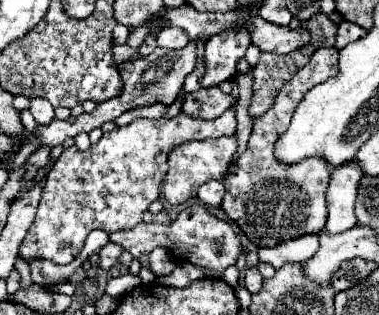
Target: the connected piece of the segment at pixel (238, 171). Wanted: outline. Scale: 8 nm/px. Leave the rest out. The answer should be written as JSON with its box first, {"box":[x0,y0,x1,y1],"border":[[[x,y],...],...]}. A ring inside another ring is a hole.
{"box":[221,47,339,247],"border":[[[335,47],[317,49],[311,61],[291,77],[275,97],[275,103],[261,117],[253,119],[253,133],[247,143],[245,153],[229,167],[229,173],[223,179],[225,195],[221,209],[231,221],[235,221],[249,241],[257,247],[275,247],[283,241],[291,241],[309,233],[321,233],[327,221],[327,203],[325,191],[329,183],[329,163],[319,155],[303,159],[299,163],[283,163],[275,157],[273,147],[279,135],[291,123],[293,109],[303,99],[303,95],[317,83],[327,81],[337,75],[339,51]]]}

